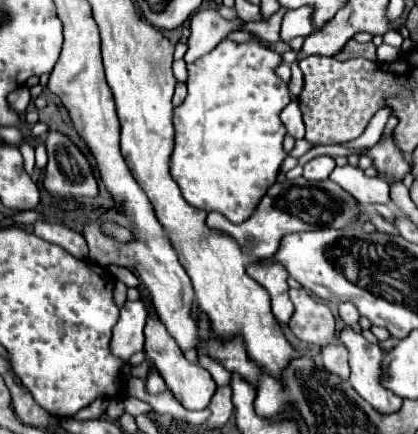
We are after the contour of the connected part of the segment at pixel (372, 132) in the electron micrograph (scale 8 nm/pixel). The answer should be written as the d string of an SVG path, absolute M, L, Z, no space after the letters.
M388 109L376 111L376 115L370 119L370 123L368 123L364 135L362 135L360 139L352 141L352 143L346 143L346 147L356 149L356 147L372 147L372 145L376 145L378 139L382 137L382 133L384 133L384 127L386 127L388 117L390 117L390 111L388 111Z

